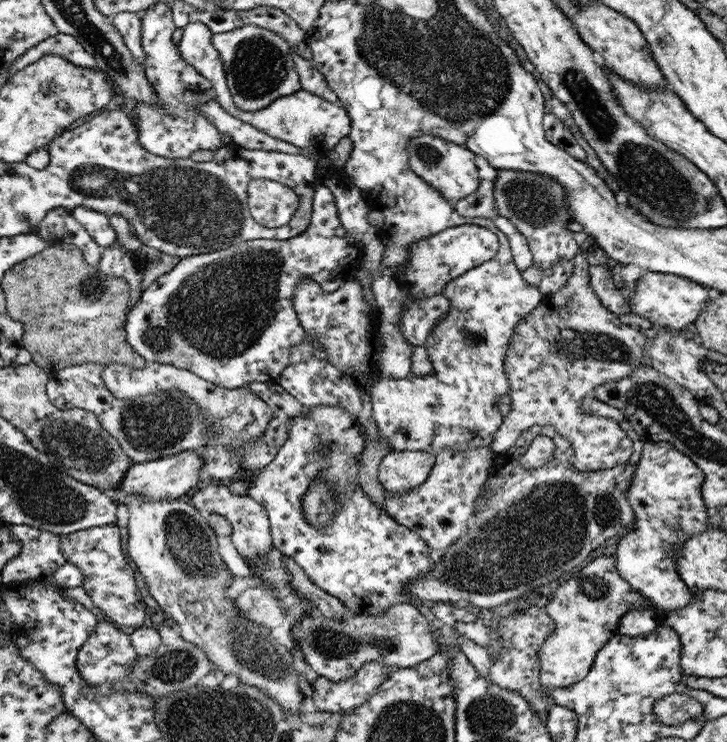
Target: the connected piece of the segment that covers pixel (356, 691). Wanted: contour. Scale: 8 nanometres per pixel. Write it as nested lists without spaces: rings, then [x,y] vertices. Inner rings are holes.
[[[382,661],[365,662],[351,677],[343,681],[332,682],[328,677],[320,676],[313,680],[311,692],[314,706],[322,712],[344,713],[345,711],[362,706],[378,687],[395,671],[388,663]]]

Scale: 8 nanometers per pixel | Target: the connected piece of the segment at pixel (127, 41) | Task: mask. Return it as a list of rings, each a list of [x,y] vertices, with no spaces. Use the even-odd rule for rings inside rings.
[[[121,12],[112,14],[111,21],[123,36],[124,44],[132,51],[134,59],[143,65],[146,62],[146,53],[143,52],[141,45],[141,17],[138,13]]]

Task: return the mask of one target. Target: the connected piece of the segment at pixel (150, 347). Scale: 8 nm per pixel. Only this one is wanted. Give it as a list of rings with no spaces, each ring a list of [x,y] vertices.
[[[322,184],[315,188],[311,221],[309,222],[308,228],[300,236],[289,238],[288,241],[259,238],[258,240],[243,241],[238,245],[224,248],[224,250],[214,253],[188,256],[182,259],[181,262],[178,262],[178,265],[174,266],[170,272],[160,276],[154,283],[151,283],[150,287],[142,291],[141,297],[138,299],[138,306],[130,307],[130,312],[128,312],[128,318],[126,318],[126,324],[123,328],[126,335],[126,342],[134,349],[134,352],[142,357],[148,364],[164,363],[182,370],[189,370],[199,378],[207,382],[212,382],[215,386],[220,386],[224,389],[234,390],[236,388],[244,388],[260,380],[268,383],[278,382],[282,371],[292,363],[289,359],[291,349],[297,344],[307,342],[308,340],[308,334],[298,323],[293,306],[293,296],[296,291],[296,285],[298,285],[300,281],[304,281],[304,279],[312,279],[314,283],[322,287],[322,290],[334,292],[334,290],[337,290],[345,282],[356,280],[360,273],[361,257],[362,254],[359,251],[359,247],[352,244],[351,236],[340,222],[334,195],[325,184]]]

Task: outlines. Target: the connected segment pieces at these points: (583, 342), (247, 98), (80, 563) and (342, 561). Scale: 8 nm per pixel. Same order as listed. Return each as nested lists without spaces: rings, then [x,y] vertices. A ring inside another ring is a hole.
[[[580,250],[574,257],[574,271],[568,283],[560,291],[542,297],[539,306],[518,322],[511,338],[504,361],[504,370],[510,386],[511,411],[504,416],[503,423],[494,433],[491,451],[508,450],[520,435],[534,425],[553,426],[571,444],[573,457],[569,462],[581,471],[616,468],[625,463],[633,453],[633,440],[626,434],[624,427],[605,416],[585,413],[582,398],[594,392],[600,385],[626,379],[635,368],[646,364],[645,346],[649,333],[641,332],[622,324],[614,314],[602,306],[597,294],[590,287],[590,265]]]
[[[247,24],[228,32],[213,34],[211,43],[222,58],[226,82],[238,108],[248,112],[260,110],[277,98],[301,89],[290,45],[275,32]]]
[[[94,526],[75,533],[59,535],[60,550],[70,564],[75,564],[84,575],[81,587],[94,601],[106,620],[120,626],[140,627],[146,618],[142,595],[136,586],[134,568],[122,552],[122,538],[117,526]]]
[[[327,404],[310,406],[307,414],[301,414],[289,422],[288,438],[275,459],[264,468],[244,469],[241,479],[247,481],[250,476],[253,477],[254,481],[248,487],[247,495],[259,502],[268,513],[273,548],[277,548],[285,556],[292,557],[317,587],[335,596],[351,614],[376,616],[391,606],[413,602],[407,588],[421,574],[430,572],[435,563],[430,559],[429,546],[418,534],[398,525],[387,512],[374,505],[364,491],[357,487],[359,483],[356,458],[364,446],[360,437],[363,431],[356,416],[347,410]],[[316,477],[333,484],[339,506],[337,516],[322,529],[314,529],[308,525],[301,507],[301,498]]]

